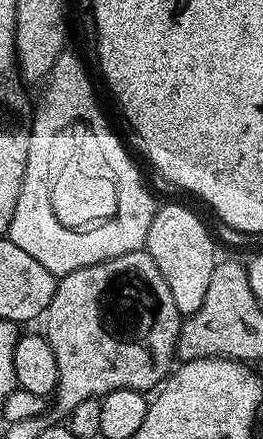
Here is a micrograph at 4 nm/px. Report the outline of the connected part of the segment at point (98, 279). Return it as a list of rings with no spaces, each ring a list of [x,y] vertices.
[[[147,251],[119,254],[119,258],[111,258],[107,262],[99,262],[95,266],[83,266],[83,270],[75,270],[71,274],[60,277],[57,280],[55,294],[51,298],[43,317],[43,323],[45,323],[43,335],[45,341],[51,346],[51,350],[55,350],[55,364],[59,366],[59,382],[55,393],[58,410],[62,414],[71,413],[75,410],[75,406],[79,406],[79,402],[96,400],[111,394],[111,390],[126,388],[146,394],[152,393],[170,375],[171,369],[174,367],[182,319],[180,310],[175,306],[175,298],[171,298],[171,289],[167,287],[167,282],[163,282],[163,274],[159,274],[159,266],[155,266],[155,258],[151,258],[151,254]]]

